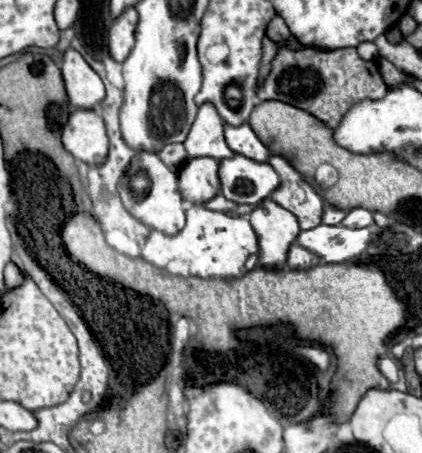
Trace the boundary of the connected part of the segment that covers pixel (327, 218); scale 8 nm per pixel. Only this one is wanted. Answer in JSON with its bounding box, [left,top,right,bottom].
[322,203,344,225]

